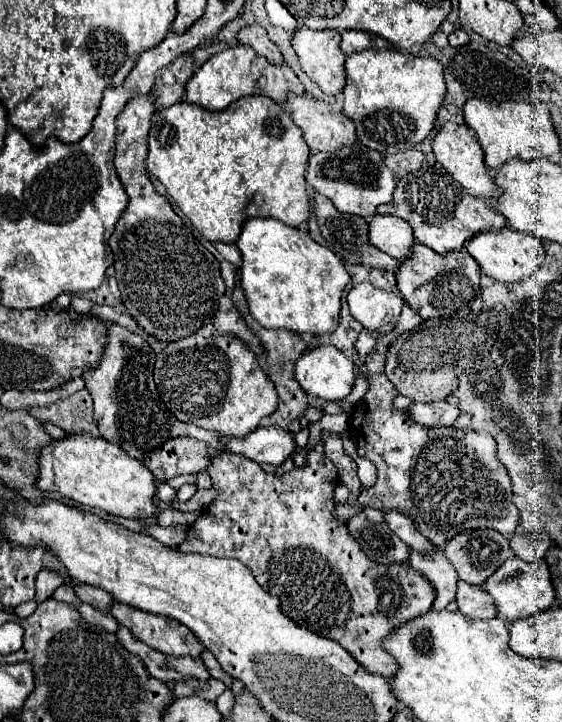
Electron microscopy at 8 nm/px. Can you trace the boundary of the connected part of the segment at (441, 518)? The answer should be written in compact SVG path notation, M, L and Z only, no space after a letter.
M372 352L366 360L366 366L368 366L368 376L370 376L370 388L368 392L364 394L364 398L358 402L358 406L352 410L352 416L350 416L350 430L352 430L352 436L354 436L354 442L358 446L358 454L366 460L370 460L376 470L378 470L378 480L376 484L366 488L364 486L360 494L358 494L358 504L360 506L370 506L370 508L376 508L380 512L384 510L398 510L402 514L406 514L408 518L412 518L412 522L416 524L416 528L420 530L422 536L426 536L434 546L438 548L444 548L456 534L462 534L466 530L476 530L476 528L492 528L492 530L498 530L500 534L506 534L506 536L512 536L516 526L518 526L518 508L512 504L512 490L510 490L510 478L508 478L508 472L504 470L504 466L500 466L498 458L496 458L496 442L492 442L490 434L484 434L484 432L474 432L474 430L456 430L456 428L424 428L424 426L418 426L414 424L406 412L402 410L396 410L392 406L392 400L398 396L398 390L394 388L394 384L386 378L384 374L384 354L378 354L378 352Z

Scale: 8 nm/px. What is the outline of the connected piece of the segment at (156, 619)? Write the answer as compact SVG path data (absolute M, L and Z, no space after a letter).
M120 602L112 606L112 616L128 630L132 630L136 638L146 642L154 650L160 650L162 654L176 658L178 656L200 658L204 652L204 646L184 624L170 620L166 616L142 612L138 608Z

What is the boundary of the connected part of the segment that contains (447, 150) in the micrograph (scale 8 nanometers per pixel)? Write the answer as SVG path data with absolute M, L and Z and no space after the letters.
M454 122L440 124L440 128L436 130L434 140L432 140L432 152L434 152L436 160L444 166L444 170L448 174L452 174L464 186L464 190L468 194L476 194L476 196L486 198L486 200L492 200L492 198L498 196L498 192L494 188L494 178L490 176L490 172L484 164L482 148L480 148L476 136L470 132L468 126L454 124Z

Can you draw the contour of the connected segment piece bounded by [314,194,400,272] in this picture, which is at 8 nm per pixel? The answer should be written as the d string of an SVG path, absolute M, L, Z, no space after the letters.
M314 194L314 214L318 218L318 226L320 226L320 232L324 236L324 240L328 242L328 246L346 262L352 262L352 264L364 264L364 266L370 266L370 268L384 268L388 272L396 272L400 262L388 254L384 254L382 250L376 250L376 246L372 246L368 242L368 224L364 218L360 216L352 216L352 214L340 214L332 202L328 202L328 198L324 198L322 194Z

